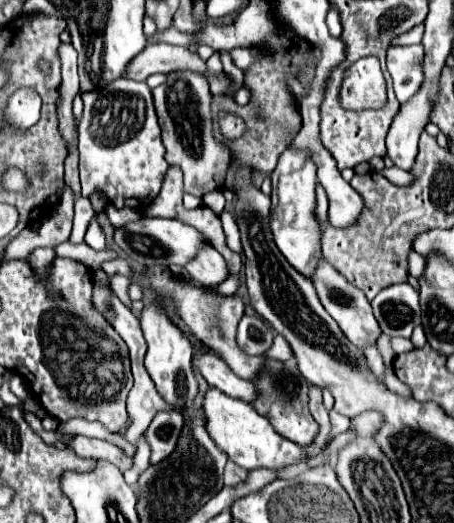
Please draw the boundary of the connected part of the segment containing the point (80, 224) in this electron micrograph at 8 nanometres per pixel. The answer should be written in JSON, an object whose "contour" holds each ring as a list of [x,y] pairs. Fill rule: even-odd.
{"contour":[[[75,199],[75,217],[73,217],[73,233],[69,237],[71,243],[81,243],[87,231],[91,217],[95,215],[89,199]]]}

